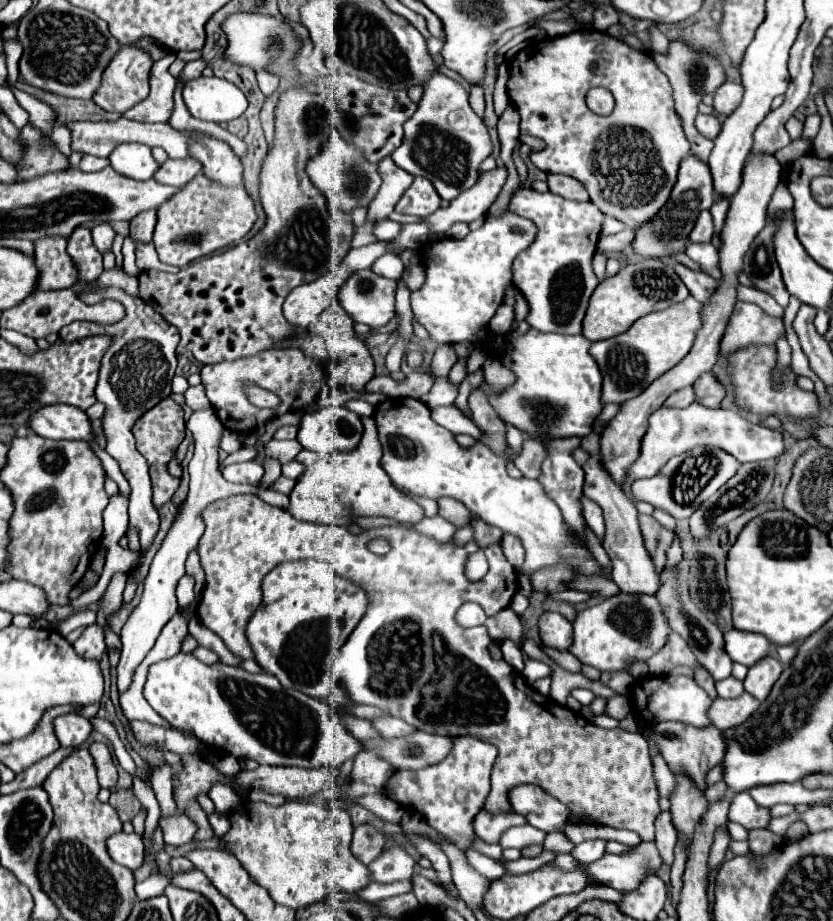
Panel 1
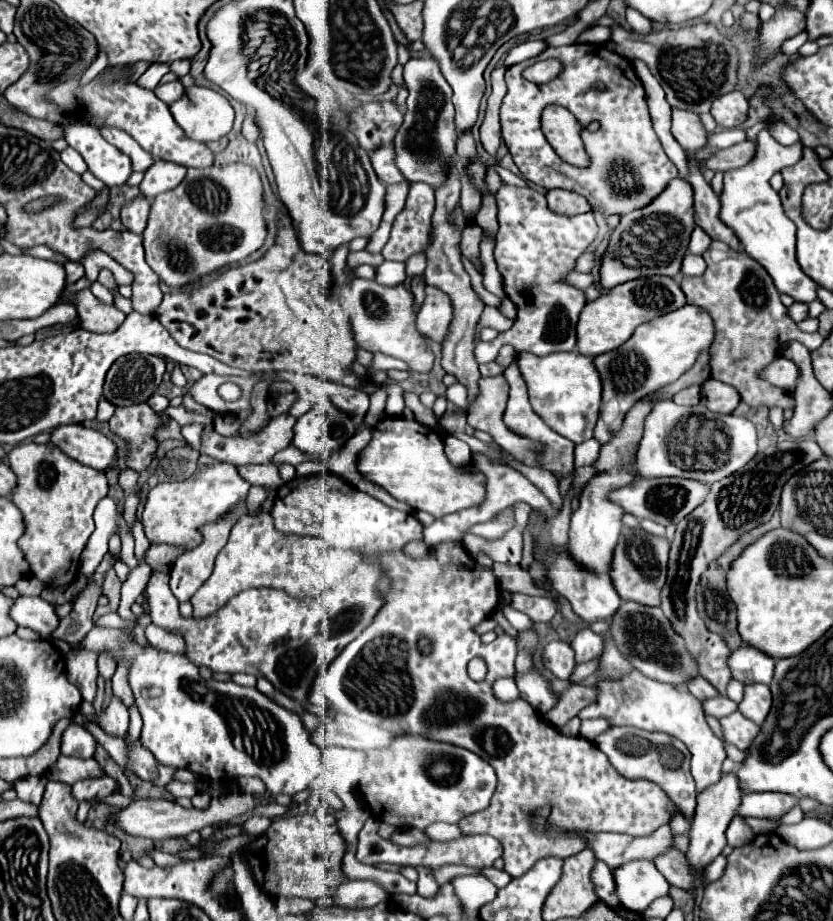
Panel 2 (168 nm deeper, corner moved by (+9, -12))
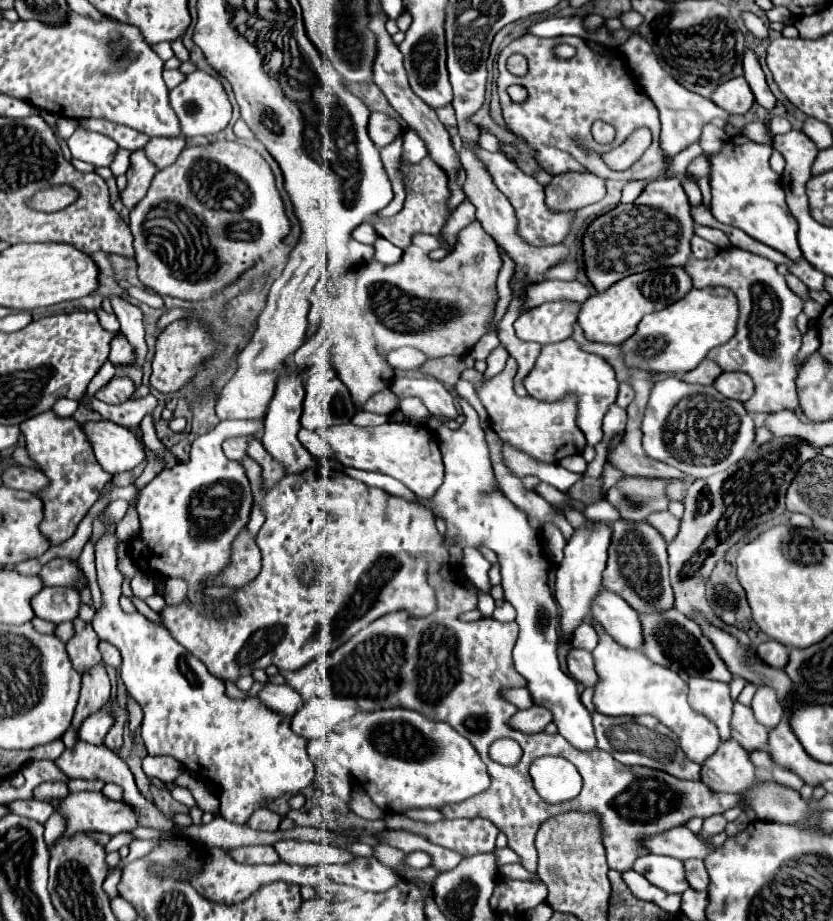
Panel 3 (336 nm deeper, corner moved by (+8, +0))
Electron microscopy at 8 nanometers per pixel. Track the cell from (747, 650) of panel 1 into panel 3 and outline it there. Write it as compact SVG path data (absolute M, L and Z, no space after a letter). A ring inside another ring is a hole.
M776 640L760 644L758 652L760 652L760 658L766 664L772 664L774 668L784 668L788 664L788 648Z

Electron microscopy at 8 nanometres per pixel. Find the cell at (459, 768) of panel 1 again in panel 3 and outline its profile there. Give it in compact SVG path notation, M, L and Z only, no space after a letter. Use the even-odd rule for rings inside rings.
M388 708L362 712L346 720L340 732L332 734L336 744L336 760L340 762L340 754L346 754L344 764L350 768L354 780L384 812L390 810L394 814L400 814L412 808L442 808L444 804L454 804L476 796L478 792L484 792L490 784L490 776L484 768L484 762L480 760L478 752L472 748L468 738L460 736L450 724L430 720L414 710Z

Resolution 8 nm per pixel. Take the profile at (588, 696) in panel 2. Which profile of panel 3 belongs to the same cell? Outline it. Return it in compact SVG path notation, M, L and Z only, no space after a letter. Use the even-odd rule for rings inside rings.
M536 704L528 710L518 712L508 720L508 724L520 732L542 732L550 722L552 722L552 714Z

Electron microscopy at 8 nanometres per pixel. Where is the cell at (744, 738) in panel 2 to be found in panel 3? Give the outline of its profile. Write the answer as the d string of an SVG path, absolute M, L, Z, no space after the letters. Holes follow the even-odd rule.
M734 702L730 728L732 738L748 750L764 750L768 744L768 728L758 724L752 710L748 706L742 706L740 702Z

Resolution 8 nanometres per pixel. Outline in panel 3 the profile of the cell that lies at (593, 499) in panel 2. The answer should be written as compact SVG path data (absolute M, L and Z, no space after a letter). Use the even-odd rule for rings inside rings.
M588 522L586 528L576 530L574 536L566 542L564 560L556 572L556 600L560 606L560 624L562 624L562 634L566 644L572 642L574 630L592 616L590 606L596 594L602 590L602 572L606 568L606 558L608 558L606 550L610 538L612 538L610 526Z

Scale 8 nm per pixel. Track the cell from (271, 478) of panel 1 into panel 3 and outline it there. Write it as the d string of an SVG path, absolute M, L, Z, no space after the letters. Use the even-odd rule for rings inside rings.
M168 580L166 582L166 592L164 592L166 604L170 606L182 604L184 592L188 592L188 584L184 584L184 580Z

